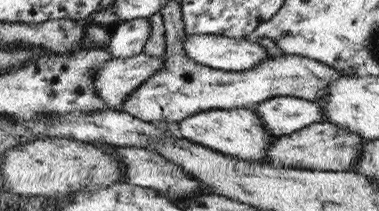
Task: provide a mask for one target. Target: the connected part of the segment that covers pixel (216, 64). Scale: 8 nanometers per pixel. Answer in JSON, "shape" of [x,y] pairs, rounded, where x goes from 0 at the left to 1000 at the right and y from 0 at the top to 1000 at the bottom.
{"shape":[[[496,156],[485,171],[485,261],[559,327],[628,336],[712,275],[707,237],[673,190]]]}

